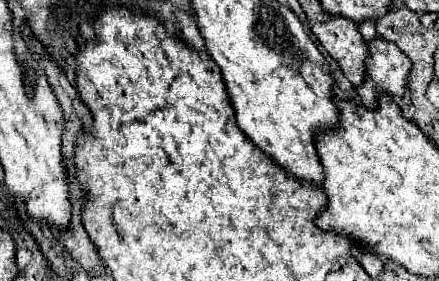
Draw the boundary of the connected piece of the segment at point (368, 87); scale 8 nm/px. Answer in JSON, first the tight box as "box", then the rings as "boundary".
{"box":[356,36,412,110],"boundary":[[[376,36],[368,42],[370,58],[368,58],[368,72],[362,86],[356,88],[362,106],[368,110],[378,110],[378,96],[404,96],[406,92],[406,78],[412,70],[410,58],[398,50],[392,42]]]}

